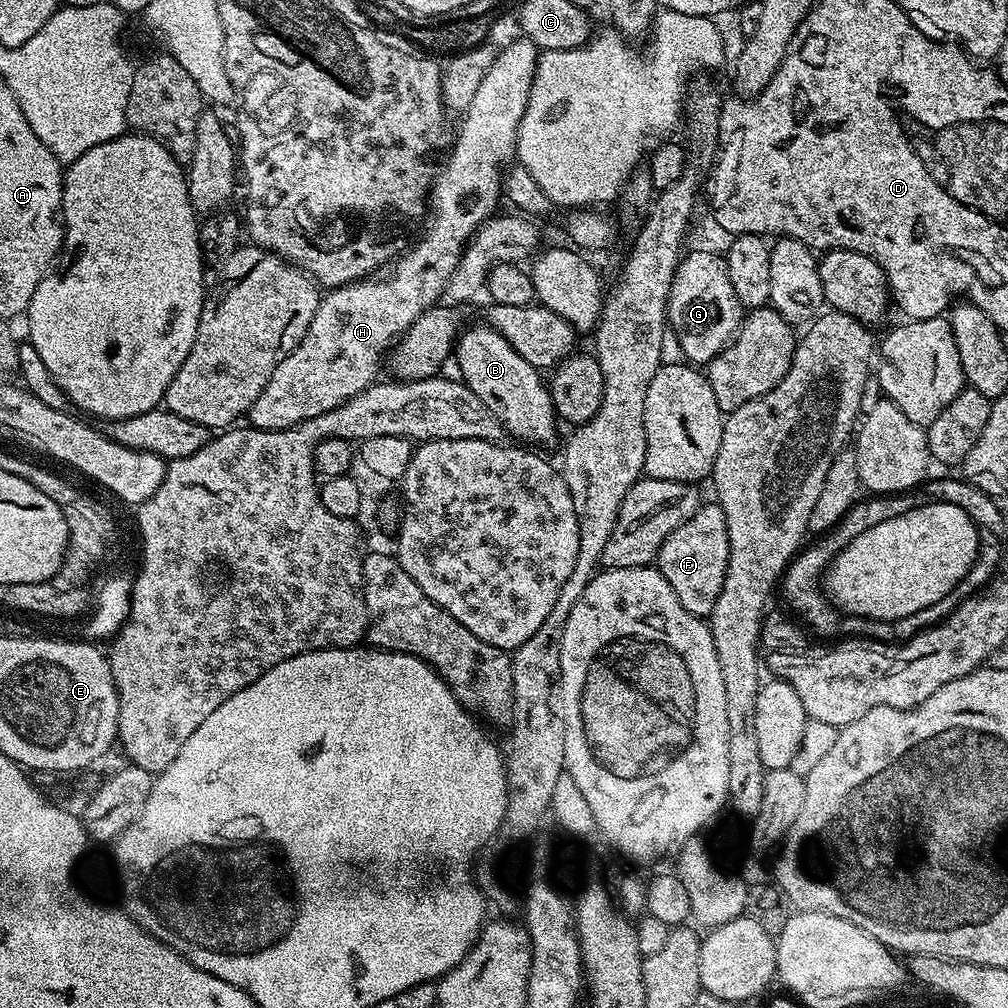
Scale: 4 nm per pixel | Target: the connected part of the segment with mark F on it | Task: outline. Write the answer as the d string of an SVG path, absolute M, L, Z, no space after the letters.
M709 502L699 508L685 524L678 526L678 530L674 530L666 542L662 542L654 564L660 569L662 578L670 582L670 590L678 594L678 602L682 602L690 614L708 618L714 610L714 602L718 602L718 594L726 578L729 554L726 518L719 504Z

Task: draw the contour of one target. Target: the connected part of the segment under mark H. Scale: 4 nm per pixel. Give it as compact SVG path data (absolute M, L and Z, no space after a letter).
M523 38L512 40L504 49L501 47L497 51L494 62L490 70L486 70L470 106L459 117L460 129L456 132L456 145L448 156L448 165L441 170L440 176L438 172L431 185L430 211L423 221L424 233L421 234L420 241L416 245L413 243L387 269L388 276L373 274L365 279L355 280L353 284L343 284L340 288L331 289L321 299L302 342L298 342L296 349L282 362L278 362L278 370L274 370L274 374L270 374L270 382L266 382L266 390L262 390L262 394L258 394L258 402L250 406L246 420L251 427L282 430L301 424L342 406L342 402L354 398L371 384L377 383L380 359L383 356L385 359L386 353L404 335L404 331L427 308L433 307L443 297L444 287L448 285L448 280L458 266L464 245L482 225L492 219L497 211L496 203L501 203L502 173L509 161L516 156L516 139L530 98L537 59L538 50L534 42Z

